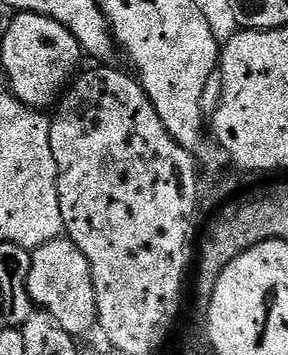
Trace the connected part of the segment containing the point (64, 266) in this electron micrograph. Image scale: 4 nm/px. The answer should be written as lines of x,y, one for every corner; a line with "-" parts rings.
66,237
49,241
31,251
31,268
27,282
32,304
42,314
53,317
65,333
76,337
87,335
96,330
99,314
97,313
97,293
93,285
93,273
89,261
81,249

